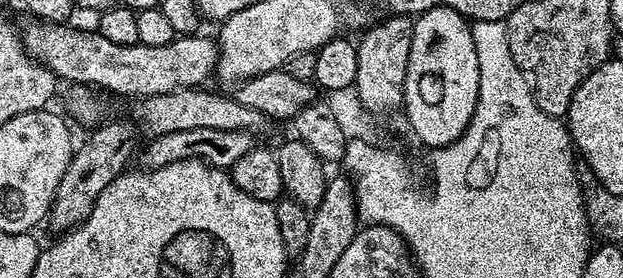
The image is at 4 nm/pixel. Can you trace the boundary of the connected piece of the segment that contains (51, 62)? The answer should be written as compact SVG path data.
M31 21L27 28L22 28L21 38L28 55L44 67L54 71L60 80L68 79L71 85L88 85L90 88L104 87L115 95L150 95L167 94L170 91L180 91L183 88L198 88L206 84L206 79L212 78L219 62L219 48L214 38L206 39L203 33L176 37L169 45L117 45L101 37L98 30L82 31L79 27L71 27L67 23L49 23L46 21Z

